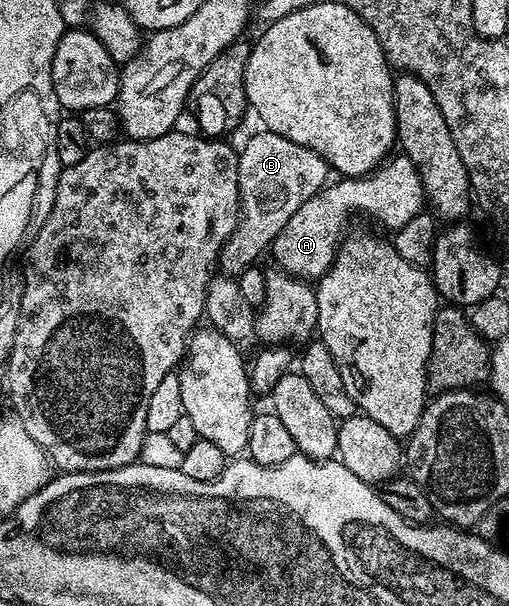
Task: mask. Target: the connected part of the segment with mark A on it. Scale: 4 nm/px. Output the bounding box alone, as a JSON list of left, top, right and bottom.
[269,153,425,281]

